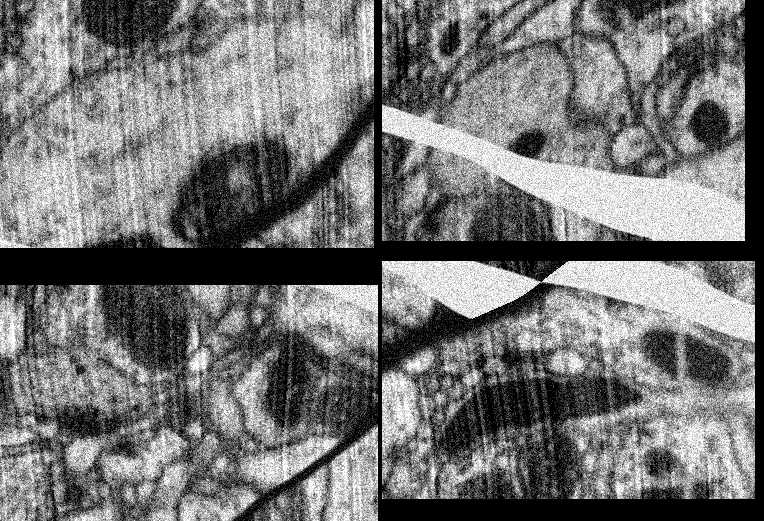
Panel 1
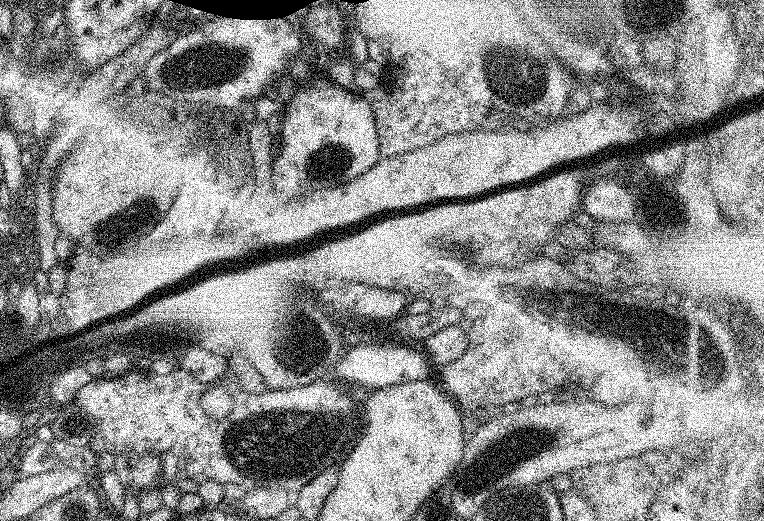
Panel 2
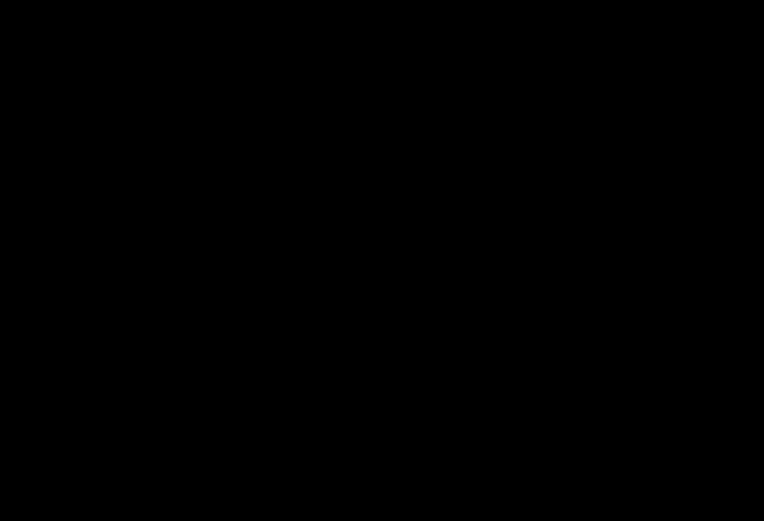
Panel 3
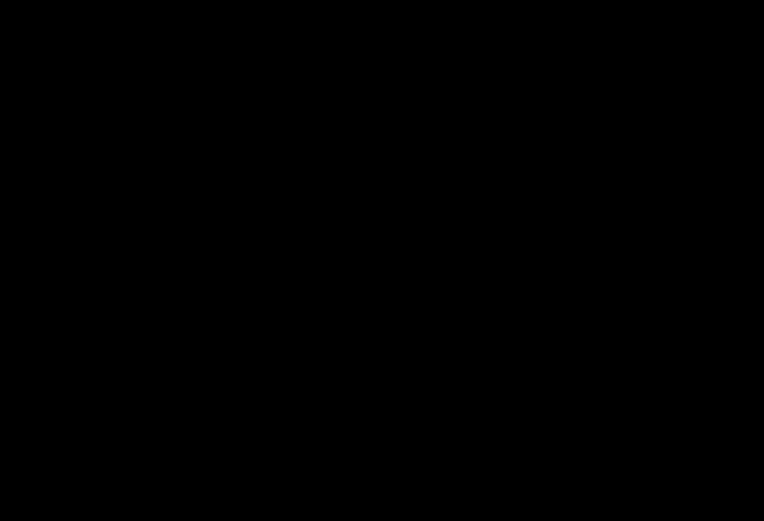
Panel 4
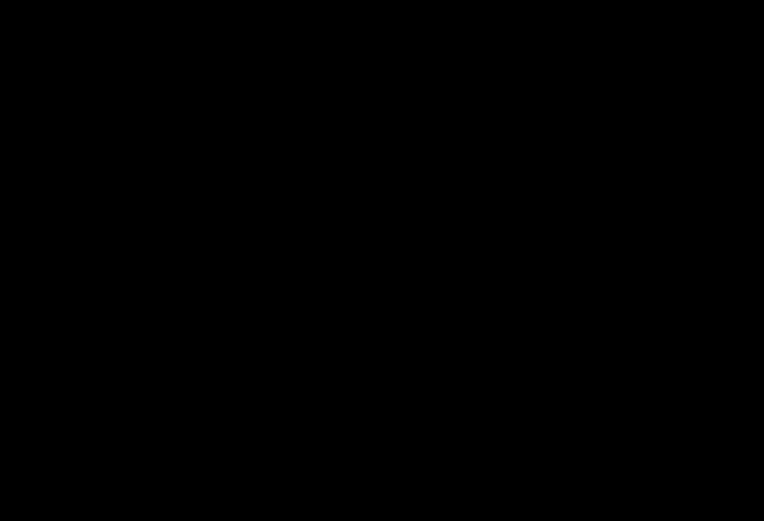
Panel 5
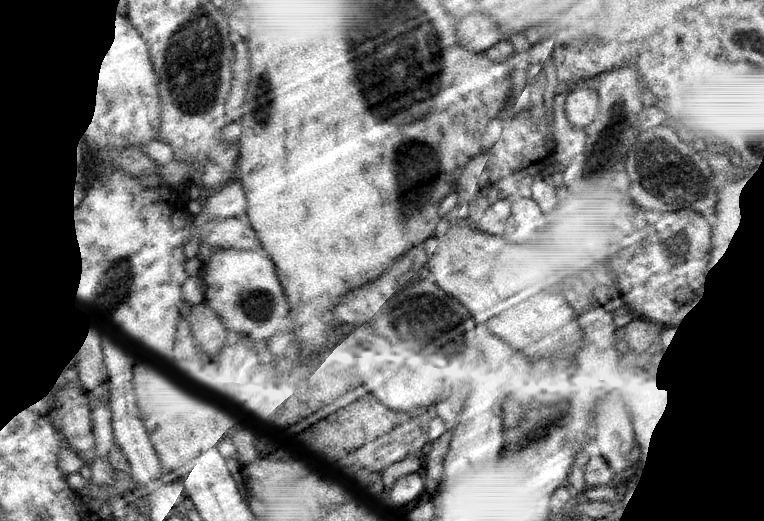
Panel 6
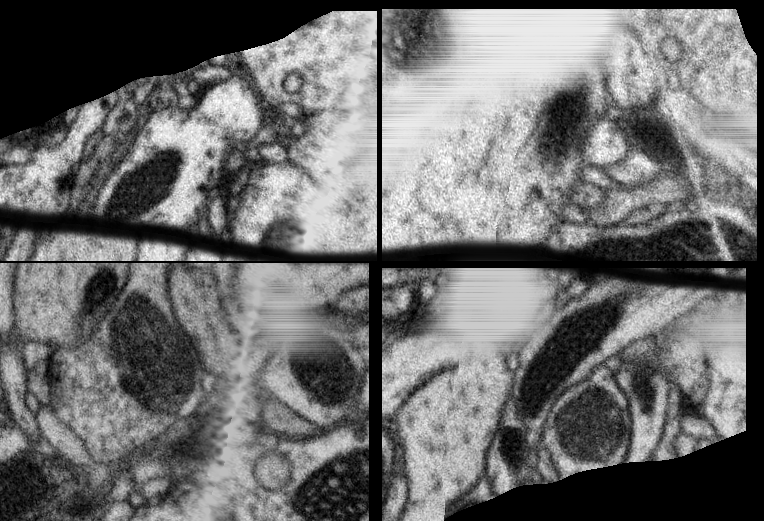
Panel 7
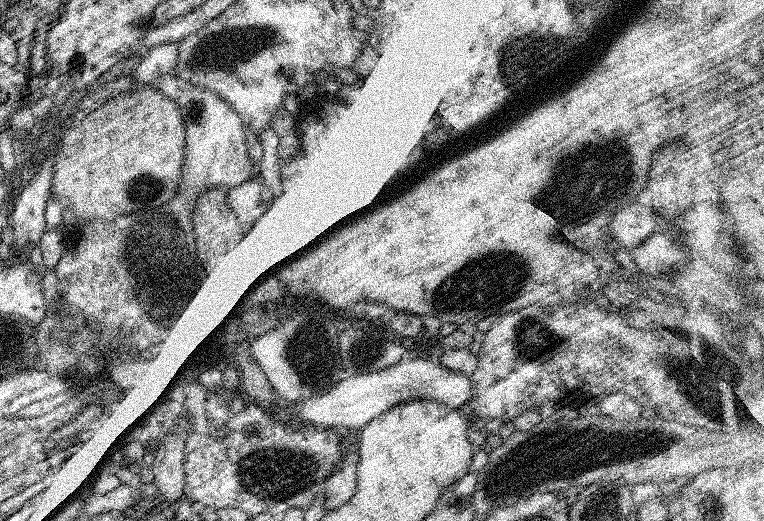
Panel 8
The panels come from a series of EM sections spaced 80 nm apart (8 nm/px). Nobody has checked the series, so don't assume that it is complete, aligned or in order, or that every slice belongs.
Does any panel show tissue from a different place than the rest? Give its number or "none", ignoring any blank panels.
none

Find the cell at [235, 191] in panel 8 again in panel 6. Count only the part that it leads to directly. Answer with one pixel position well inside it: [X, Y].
[237, 357]

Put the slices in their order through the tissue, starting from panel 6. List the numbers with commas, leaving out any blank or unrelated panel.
6, 1, 8, 7, 2

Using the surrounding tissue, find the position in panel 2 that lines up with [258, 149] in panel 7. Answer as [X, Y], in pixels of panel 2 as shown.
[339, 80]

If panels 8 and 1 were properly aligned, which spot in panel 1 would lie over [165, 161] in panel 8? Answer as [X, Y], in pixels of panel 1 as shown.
[538, 119]

